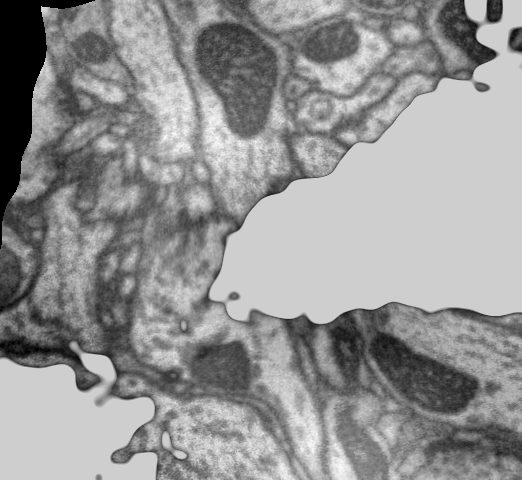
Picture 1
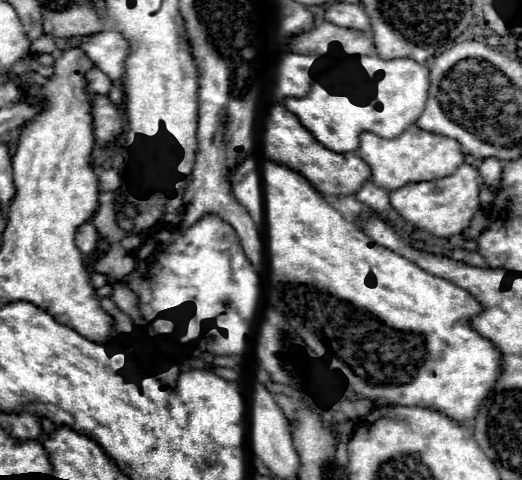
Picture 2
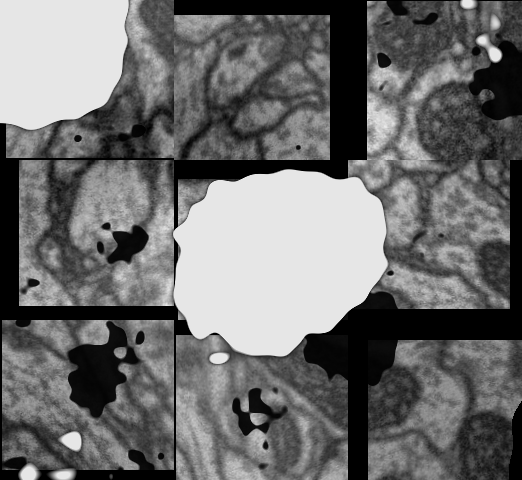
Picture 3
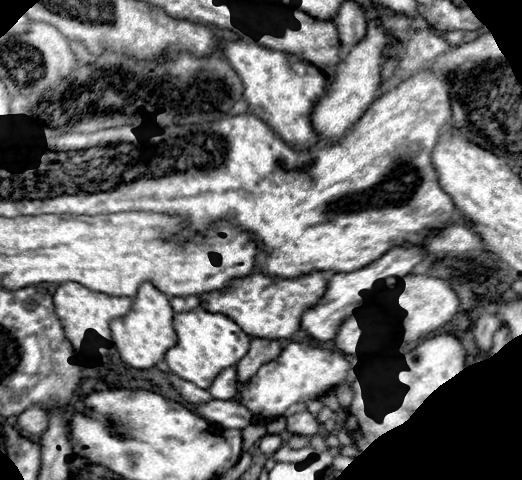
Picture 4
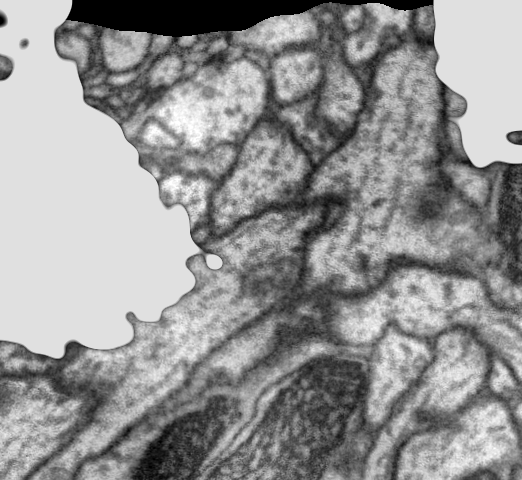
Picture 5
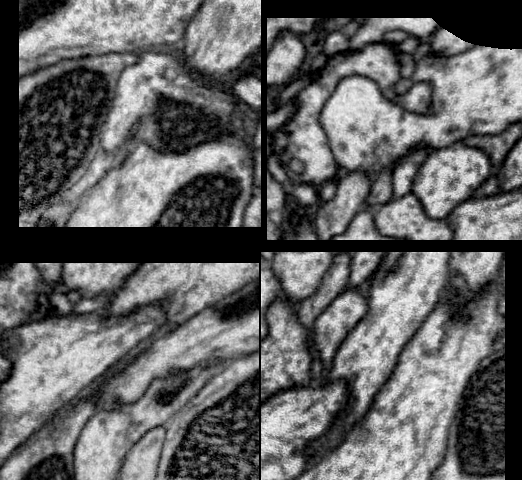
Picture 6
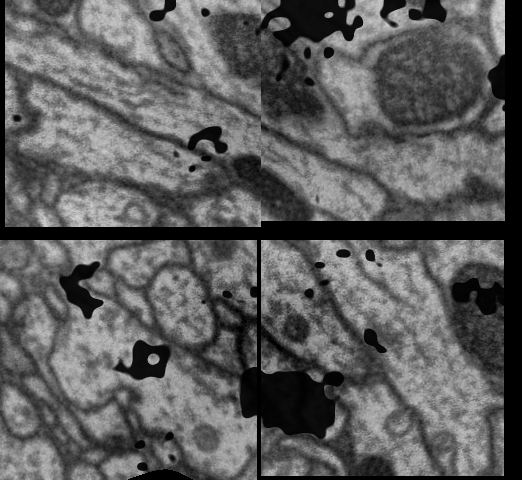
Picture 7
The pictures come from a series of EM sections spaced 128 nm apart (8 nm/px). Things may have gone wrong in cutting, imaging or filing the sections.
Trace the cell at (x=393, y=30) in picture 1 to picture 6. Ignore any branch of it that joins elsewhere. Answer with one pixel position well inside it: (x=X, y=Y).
(x=353, y=190)

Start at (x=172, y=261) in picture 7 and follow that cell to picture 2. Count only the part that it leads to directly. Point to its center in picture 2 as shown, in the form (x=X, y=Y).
(x=417, y=156)

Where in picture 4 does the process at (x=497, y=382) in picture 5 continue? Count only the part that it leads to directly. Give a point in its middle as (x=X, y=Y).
(x=350, y=25)

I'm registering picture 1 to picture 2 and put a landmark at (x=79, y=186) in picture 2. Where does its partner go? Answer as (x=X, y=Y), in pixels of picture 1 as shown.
(x=100, y=219)

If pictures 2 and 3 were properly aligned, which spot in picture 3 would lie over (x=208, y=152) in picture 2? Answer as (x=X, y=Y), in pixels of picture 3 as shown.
(x=168, y=164)

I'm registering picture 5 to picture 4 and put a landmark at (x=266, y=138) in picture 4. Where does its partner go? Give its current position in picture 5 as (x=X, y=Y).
(x=356, y=322)

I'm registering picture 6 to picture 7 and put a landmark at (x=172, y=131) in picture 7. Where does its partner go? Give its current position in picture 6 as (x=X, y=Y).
(x=162, y=349)

